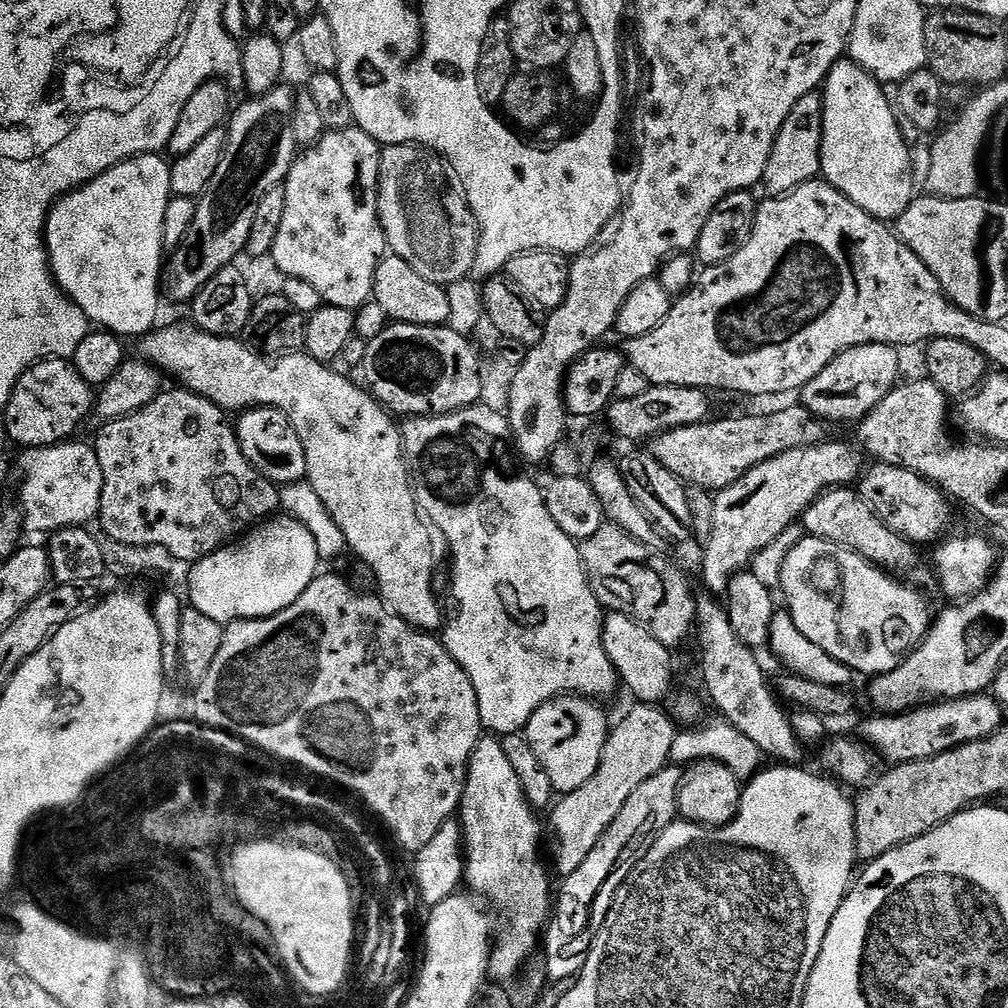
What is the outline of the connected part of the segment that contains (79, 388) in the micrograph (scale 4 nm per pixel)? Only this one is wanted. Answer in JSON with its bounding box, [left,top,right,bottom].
[6,360,94,449]

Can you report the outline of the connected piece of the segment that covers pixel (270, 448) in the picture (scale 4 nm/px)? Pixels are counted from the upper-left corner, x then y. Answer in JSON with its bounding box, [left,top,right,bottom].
[234,407,307,486]

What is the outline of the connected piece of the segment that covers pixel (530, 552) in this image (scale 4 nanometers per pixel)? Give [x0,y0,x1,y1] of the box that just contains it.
[402,402,621,738]

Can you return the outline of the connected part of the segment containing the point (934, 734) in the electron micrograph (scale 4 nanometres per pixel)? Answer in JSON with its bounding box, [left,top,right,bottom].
[859,693,1004,765]

